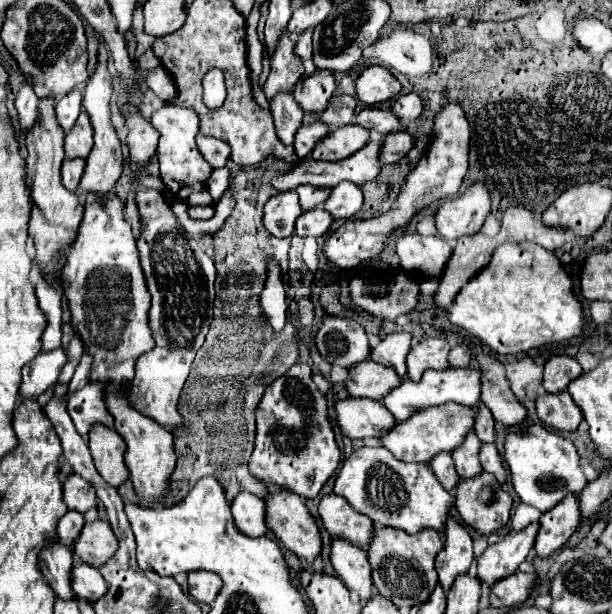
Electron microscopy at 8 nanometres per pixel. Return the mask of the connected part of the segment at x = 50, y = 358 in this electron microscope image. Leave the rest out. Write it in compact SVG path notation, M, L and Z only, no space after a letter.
M60 346L50 352L40 352L32 362L28 362L22 368L22 386L20 396L22 398L38 398L42 392L46 392L54 382L58 380L60 370L68 362L66 350Z

